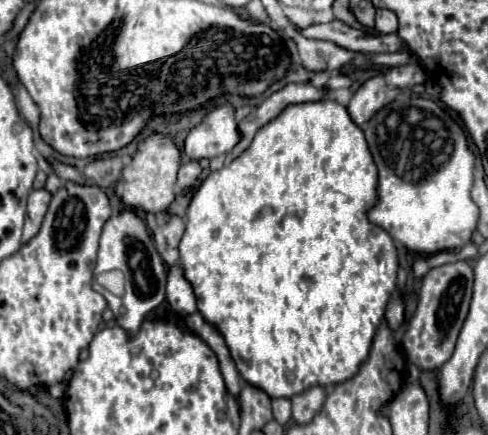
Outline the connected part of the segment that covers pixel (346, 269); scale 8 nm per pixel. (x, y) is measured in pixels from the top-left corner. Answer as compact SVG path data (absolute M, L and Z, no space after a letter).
M333 99L315 101L315 103L299 103L289 105L279 117L269 121L259 129L249 149L245 149L237 159L213 171L193 195L187 209L187 229L179 243L181 253L181 269L185 279L191 283L197 297L197 311L203 319L213 325L225 339L231 359L241 375L241 379L261 391L265 391L271 399L293 397L311 387L327 387L349 381L357 375L363 361L369 357L369 349L375 337L375 331L385 315L385 307L391 291L397 283L397 251L391 235L373 225L367 219L367 209L375 205L375 185L377 185L377 169L371 159L367 141L363 131L351 121L347 109Z

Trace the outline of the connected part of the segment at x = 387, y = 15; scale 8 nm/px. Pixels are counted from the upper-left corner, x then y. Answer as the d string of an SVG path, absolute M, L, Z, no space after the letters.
M377 9L377 19L375 19L375 29L383 35L387 33L397 33L397 15L389 9Z

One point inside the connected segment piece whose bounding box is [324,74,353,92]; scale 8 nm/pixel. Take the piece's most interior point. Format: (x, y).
(340, 81)

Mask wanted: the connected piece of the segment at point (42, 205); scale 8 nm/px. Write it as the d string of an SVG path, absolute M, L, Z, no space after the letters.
M45 189L31 191L29 201L27 201L27 219L25 219L25 227L23 227L23 245L29 243L39 233L43 217L49 209L49 201L51 201L51 195Z

